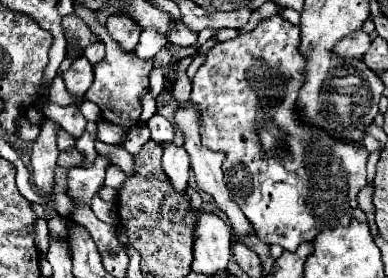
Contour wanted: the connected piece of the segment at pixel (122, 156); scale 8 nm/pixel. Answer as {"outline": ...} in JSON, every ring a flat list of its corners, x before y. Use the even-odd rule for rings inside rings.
{"outline":[[95,140,95,148,97,148,97,152,99,152,99,154,107,156,111,164,119,166,119,168,125,172,125,176,131,176,131,172,135,172,135,166,133,166,133,156,131,156,131,154,129,154,123,146,119,148,119,146,101,144,99,140]]}

